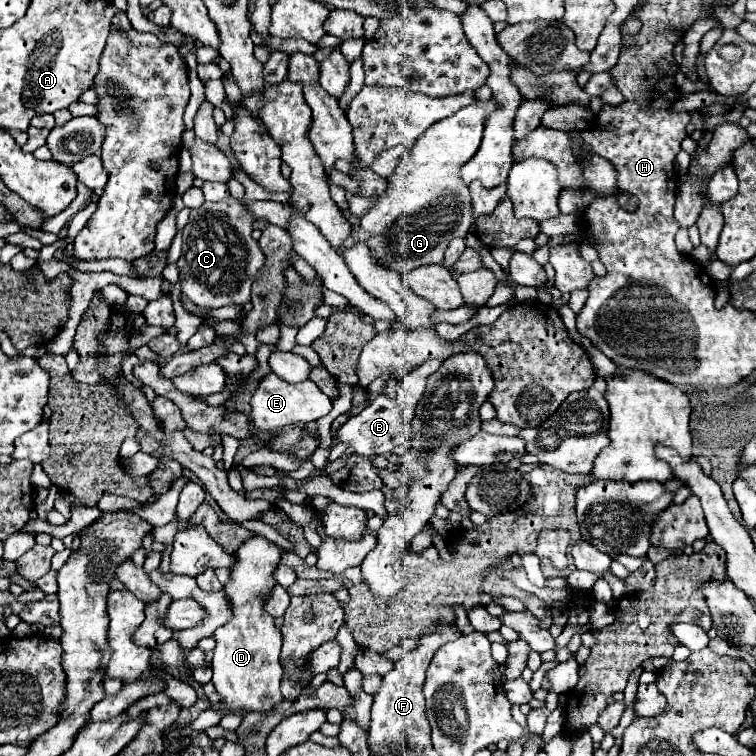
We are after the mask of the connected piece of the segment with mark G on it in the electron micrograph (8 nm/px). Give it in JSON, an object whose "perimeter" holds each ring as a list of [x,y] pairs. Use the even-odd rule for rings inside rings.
{"perimeter":[[[494,100],[474,102],[446,118],[446,122],[436,122],[426,130],[410,154],[398,162],[388,180],[388,190],[378,196],[374,206],[352,226],[344,248],[364,242],[380,266],[394,268],[398,274],[442,262],[450,240],[466,238],[472,224],[470,192],[468,184],[460,178],[460,168],[476,154],[486,116],[496,108],[498,104]]]}

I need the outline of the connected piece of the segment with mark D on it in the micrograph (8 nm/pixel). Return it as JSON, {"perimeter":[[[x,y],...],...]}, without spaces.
{"perimeter":[[[250,536],[234,552],[234,566],[230,566],[230,580],[224,584],[224,592],[230,598],[232,618],[214,632],[216,650],[212,658],[212,684],[222,696],[220,706],[224,708],[244,708],[248,712],[270,712],[278,702],[282,702],[280,680],[280,630],[274,626],[274,618],[264,610],[270,590],[276,586],[274,570],[282,558],[282,548],[264,536]]]}

